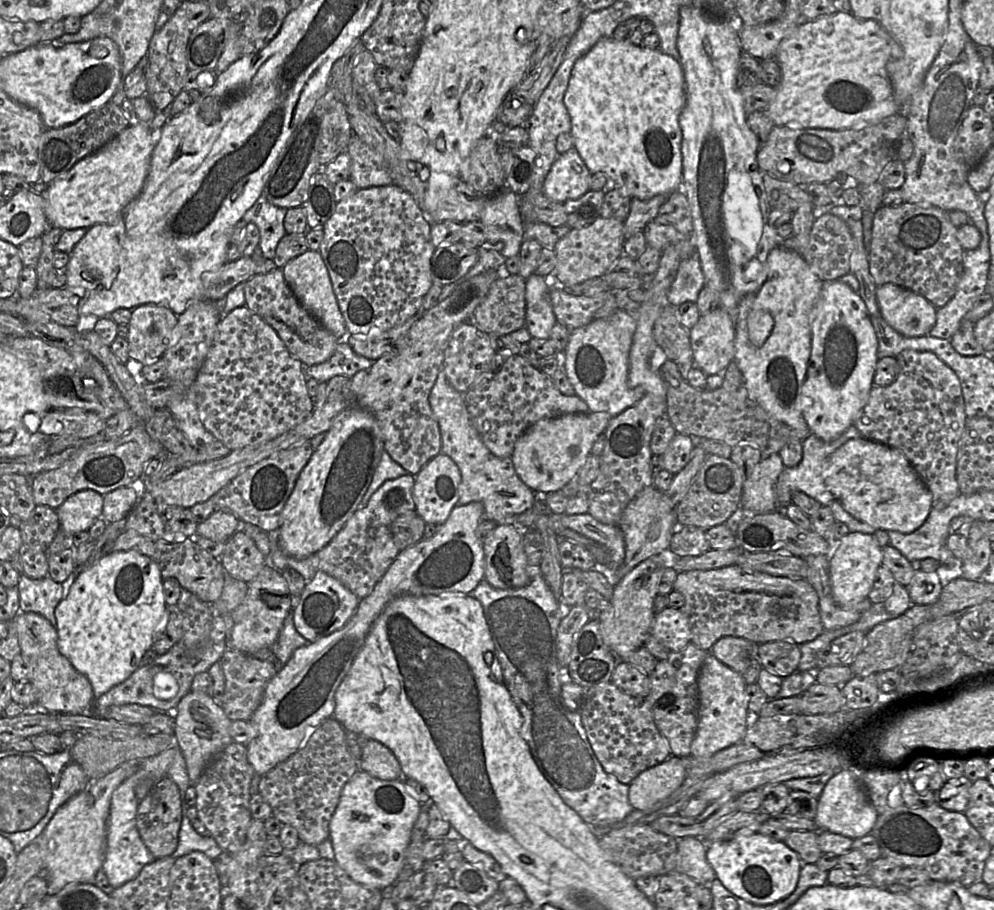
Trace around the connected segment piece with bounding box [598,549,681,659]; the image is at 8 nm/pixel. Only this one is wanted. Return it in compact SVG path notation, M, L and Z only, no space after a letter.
M669 549L666 552L653 555L639 563L614 586L613 596L609 601L609 605L606 607L606 610L600 614L598 620L600 622L604 643L619 659L628 656L640 647L644 646L645 641L652 634L652 626L655 618L654 600L659 594L658 586L664 569L666 567L673 567L675 569L675 561L677 558L681 557L677 557L671 553Z

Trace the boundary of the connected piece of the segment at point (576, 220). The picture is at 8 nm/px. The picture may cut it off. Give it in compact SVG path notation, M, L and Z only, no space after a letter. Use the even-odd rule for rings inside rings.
M589 190L578 199L566 201L563 204L567 214L566 225L572 229L593 223L601 214L604 196L602 190Z

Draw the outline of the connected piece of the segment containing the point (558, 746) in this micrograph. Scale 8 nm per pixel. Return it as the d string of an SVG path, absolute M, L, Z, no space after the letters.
M537 572L527 586L517 589L497 589L483 579L467 595L478 600L483 607L505 686L522 716L522 737L544 778L565 804L593 829L608 828L622 821L634 810L628 798L629 785L604 770L587 738L580 712L568 710L562 702L561 687L570 676L567 667L558 663L556 637L559 624L566 615L565 606L555 597L541 572Z

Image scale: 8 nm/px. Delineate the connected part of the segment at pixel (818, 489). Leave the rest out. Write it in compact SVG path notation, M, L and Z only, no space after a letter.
M854 424L849 426L841 435L831 441L824 441L814 434L809 434L805 437L802 440L803 456L801 462L794 467L785 467L777 480L776 496L778 506L776 511L784 512L785 514L787 506L791 503L791 496L793 492L801 491L816 499L822 506L829 507L833 512L835 520L845 523L850 532L861 532L864 534L874 535L876 529L848 513L835 496L828 490L823 478L826 461L830 455L848 440L860 437L862 436Z

